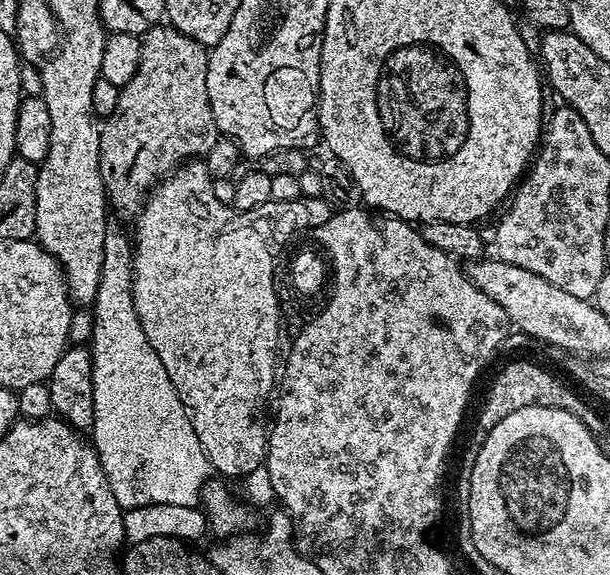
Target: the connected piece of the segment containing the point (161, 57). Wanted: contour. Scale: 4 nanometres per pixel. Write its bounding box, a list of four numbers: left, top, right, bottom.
[99,23,219,215]

